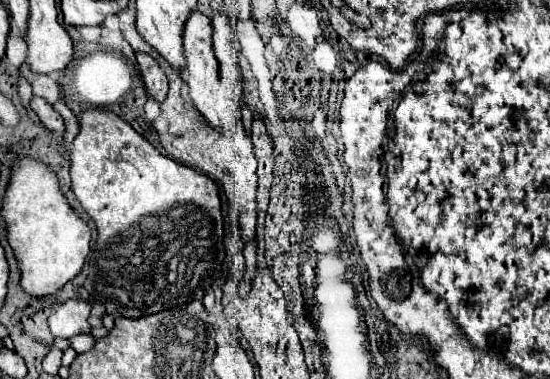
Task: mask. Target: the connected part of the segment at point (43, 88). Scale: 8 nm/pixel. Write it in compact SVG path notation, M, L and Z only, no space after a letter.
M22 65L22 75L30 81L30 85L34 87L34 95L40 95L42 99L46 99L50 105L60 101L62 99L62 93L60 93L60 85L54 83L54 79L50 79L48 75L36 75L36 73L30 73L24 65Z

